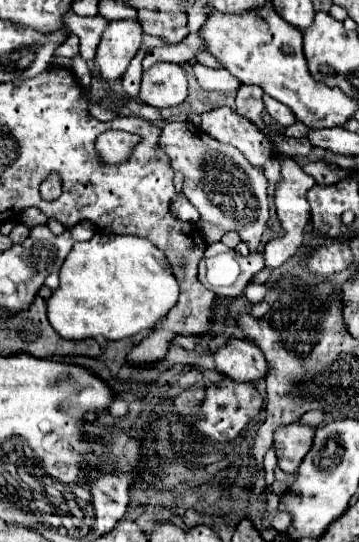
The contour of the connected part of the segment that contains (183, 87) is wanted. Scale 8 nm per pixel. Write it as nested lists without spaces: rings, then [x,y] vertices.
[[[156,63],[142,75],[140,101],[158,109],[180,105],[188,95],[188,75],[176,63]]]

